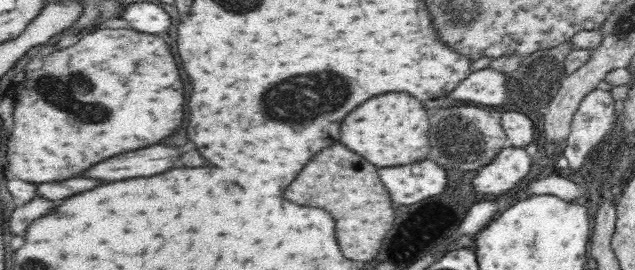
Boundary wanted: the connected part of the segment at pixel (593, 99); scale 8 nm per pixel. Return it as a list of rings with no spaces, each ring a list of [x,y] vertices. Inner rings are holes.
[[[599,88],[593,89],[584,99],[580,102],[580,107],[576,110],[574,117],[571,121],[570,135],[567,137],[563,145],[562,157],[568,162],[568,167],[571,169],[570,177],[576,181],[582,169],[582,163],[588,155],[588,151],[596,145],[605,135],[608,135],[619,123],[618,115],[615,113],[615,102],[612,94],[600,90]]]

